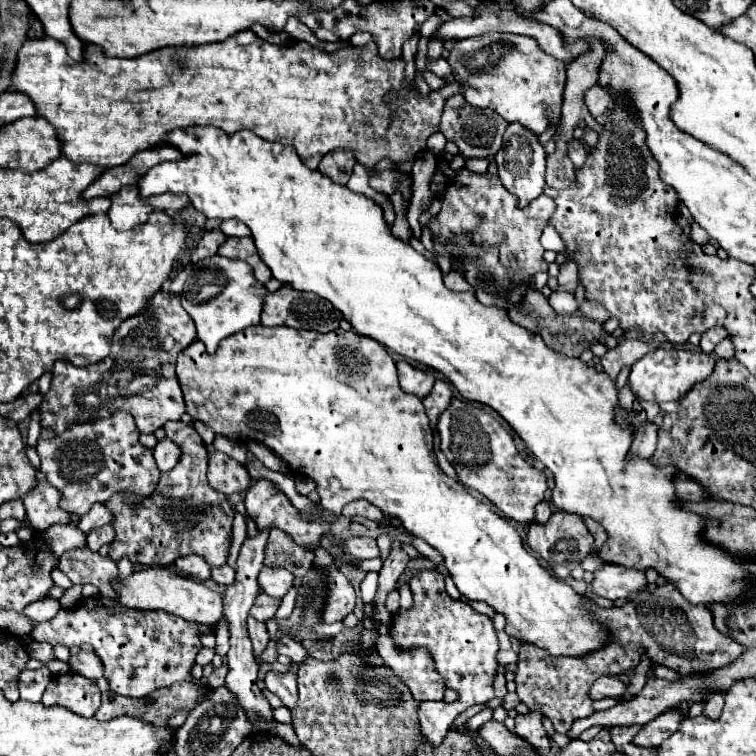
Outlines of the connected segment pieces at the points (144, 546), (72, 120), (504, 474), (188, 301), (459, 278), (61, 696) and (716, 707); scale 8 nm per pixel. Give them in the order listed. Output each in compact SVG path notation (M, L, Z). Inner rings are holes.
M167 422L165 432L173 442L181 444L181 460L173 470L161 476L157 492L143 504L127 506L123 496L113 496L113 500L105 504L115 514L113 528L117 532L117 540L113 540L109 548L109 558L115 562L129 558L133 564L165 568L179 556L199 554L209 566L223 566L229 556L235 510L227 496L209 488L205 480L205 444L195 428L183 422ZM163 490L177 490L177 494L163 494Z
M249 29L223 42L207 46L167 46L129 60L107 58L101 46L87 44L83 62L71 60L65 46L49 36L31 38L19 50L13 84L17 90L31 96L37 104L37 114L57 128L63 144L61 154L75 164L89 162L99 164L101 168L121 166L129 162L133 154L165 144L165 136L175 128L213 124L227 134L249 128L269 142L293 146L303 164L313 170L317 170L327 152L347 148L367 168L389 158L397 168L403 166L403 170L409 172L415 156L427 150L427 138L433 132L439 132L445 100L461 92L461 84L447 82L441 90L431 90L427 96L421 96L417 86L405 88L403 80L403 58L383 60L375 42L359 48L343 48L343 58L337 58L307 42L289 46L269 44ZM387 94L391 94L389 102L385 102Z
M453 398L449 408L441 414L437 428L441 450L455 468L463 486L487 496L505 514L505 518L519 524L535 522L535 506L547 492L545 474L519 456L511 434L499 424L499 420L469 400Z
M211 256L193 264L193 272L181 292L181 304L195 322L197 340L205 344L209 354L213 354L223 338L259 324L265 296L267 288L255 280L249 264L223 256Z
M449 270L447 272L447 276L445 276L445 286L449 288L449 290L455 290L455 292L463 292L463 290L469 290L469 292L473 292L473 288L465 282L465 278L463 278L463 274L459 272L459 270Z
M69 672L65 676L53 676L43 692L45 706L65 706L71 712L91 718L101 704L99 686L83 678L77 672Z
M711 694L701 714L707 718L719 718L721 710L723 710L723 694Z

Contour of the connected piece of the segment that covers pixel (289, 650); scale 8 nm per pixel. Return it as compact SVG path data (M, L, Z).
M283 636L277 642L277 652L289 656L293 660L293 664L301 664L301 662L305 662L309 658L309 652L303 648L303 644L295 642L291 636Z

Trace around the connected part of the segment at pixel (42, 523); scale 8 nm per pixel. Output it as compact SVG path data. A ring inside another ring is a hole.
M39 482L35 492L25 496L23 504L27 510L27 522L33 526L33 530L43 532L55 524L71 524L71 514L59 506L59 500L61 492L47 482Z

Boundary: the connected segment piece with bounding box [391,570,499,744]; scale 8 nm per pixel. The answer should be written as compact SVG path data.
M425 570L411 578L409 588L413 592L413 608L407 612L393 614L391 636L401 646L423 644L429 648L437 672L445 678L447 686L459 692L459 700L453 704L447 702L427 702L419 706L421 734L429 744L441 744L449 732L455 718L475 704L485 704L493 694L493 678L497 674L497 634L491 618L475 612L469 604L449 598L445 592L443 576L437 570Z

